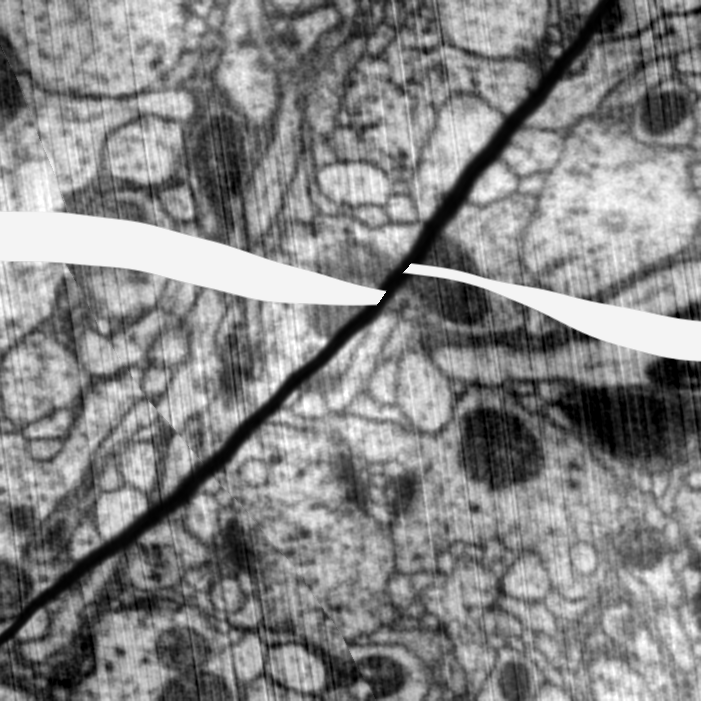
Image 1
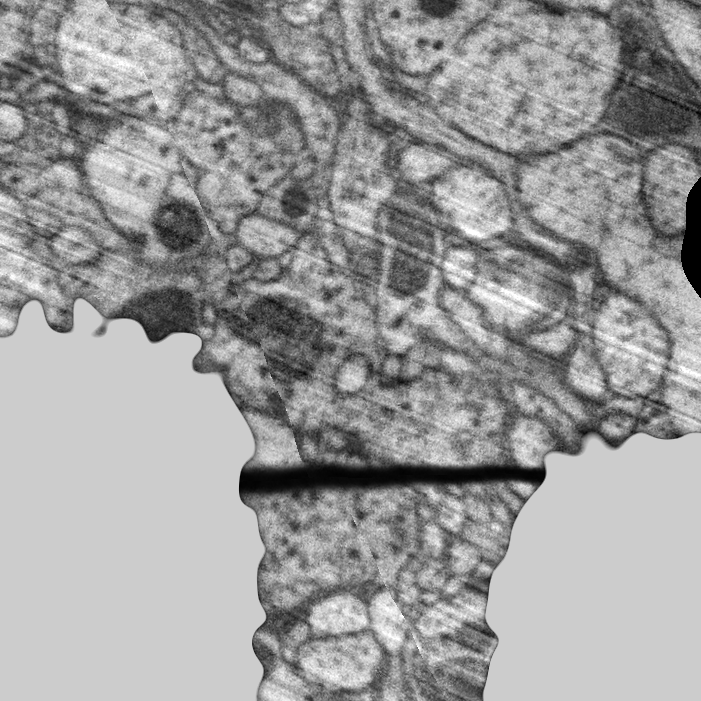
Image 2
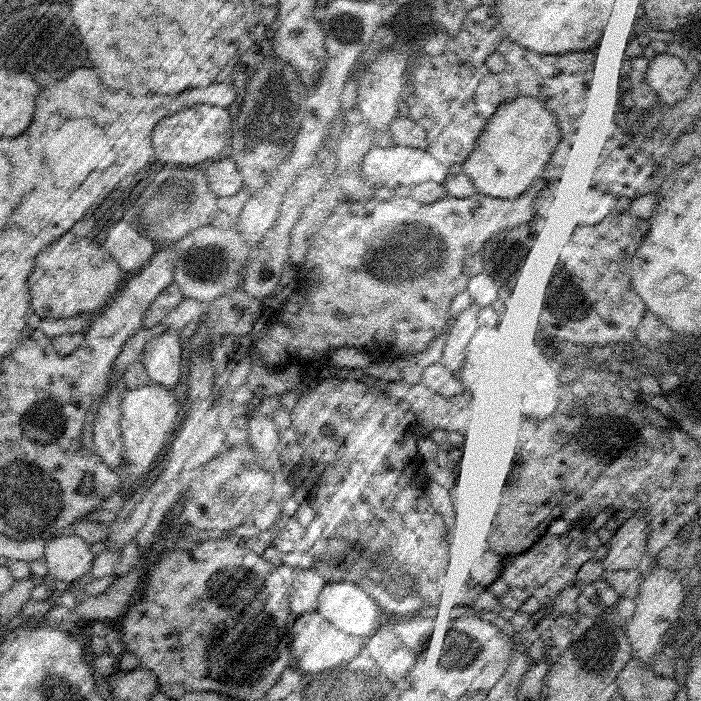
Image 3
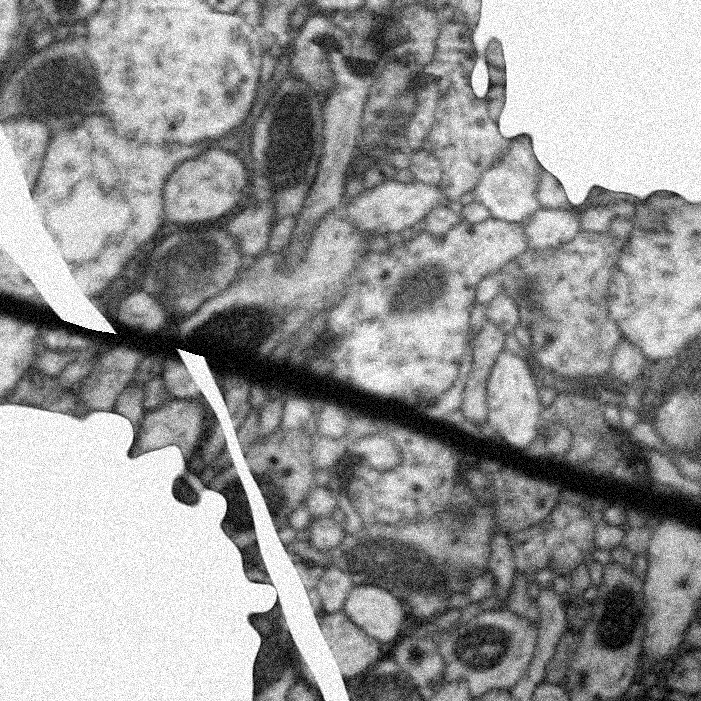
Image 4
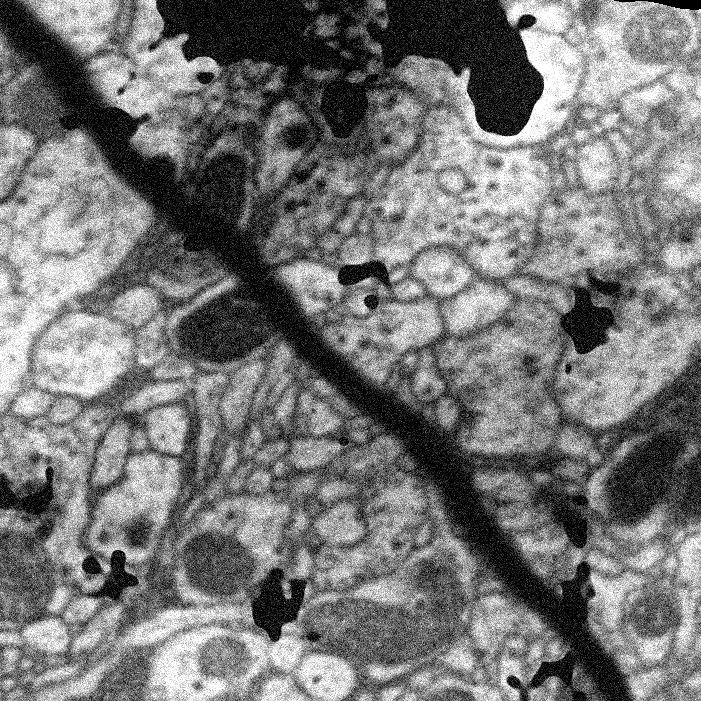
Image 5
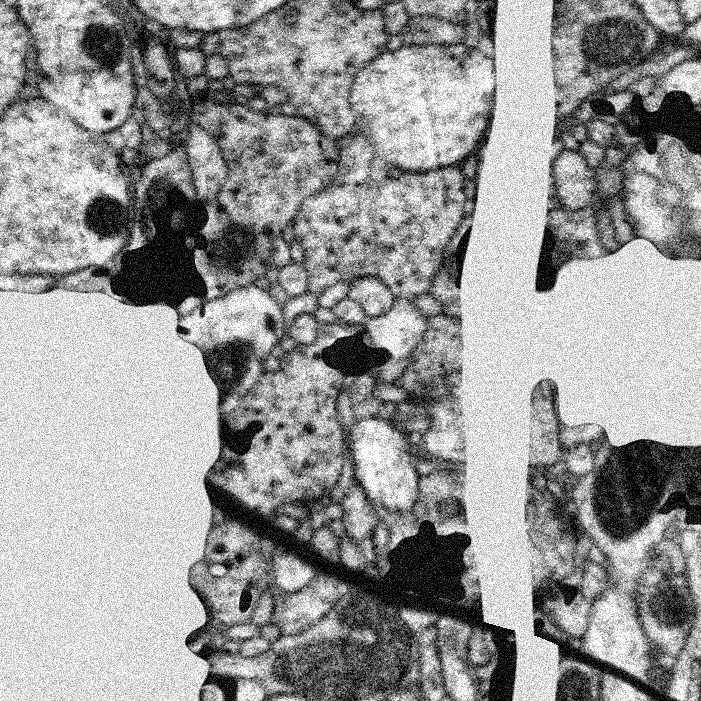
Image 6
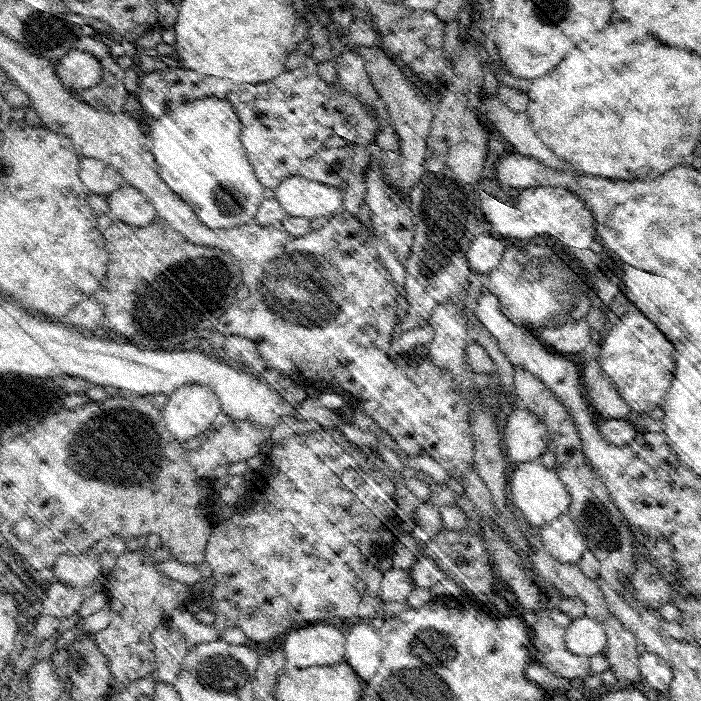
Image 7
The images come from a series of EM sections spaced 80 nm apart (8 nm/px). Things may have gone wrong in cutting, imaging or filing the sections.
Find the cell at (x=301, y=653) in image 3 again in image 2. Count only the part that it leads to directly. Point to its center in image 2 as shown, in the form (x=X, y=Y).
(x=327, y=664)

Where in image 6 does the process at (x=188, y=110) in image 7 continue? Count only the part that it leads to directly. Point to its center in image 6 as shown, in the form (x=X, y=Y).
(x=376, y=299)

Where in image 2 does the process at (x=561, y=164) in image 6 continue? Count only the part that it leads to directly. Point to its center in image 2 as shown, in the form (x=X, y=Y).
(x=3, y=123)

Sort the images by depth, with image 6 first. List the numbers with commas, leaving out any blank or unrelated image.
6, 5, 4, 3, 1, 7, 2

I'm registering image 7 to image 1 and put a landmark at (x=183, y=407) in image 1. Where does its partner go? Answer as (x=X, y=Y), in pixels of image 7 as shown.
(x=462, y=395)

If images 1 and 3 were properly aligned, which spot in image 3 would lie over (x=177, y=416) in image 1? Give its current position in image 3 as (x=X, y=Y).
(x=213, y=339)

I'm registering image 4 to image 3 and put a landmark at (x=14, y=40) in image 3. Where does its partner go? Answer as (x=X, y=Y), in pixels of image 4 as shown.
(x=26, y=88)

